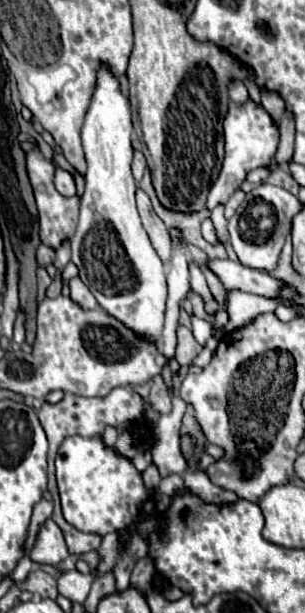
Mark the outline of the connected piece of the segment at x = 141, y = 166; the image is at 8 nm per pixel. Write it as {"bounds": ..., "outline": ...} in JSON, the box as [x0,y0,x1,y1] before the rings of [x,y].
{"bounds":[133,151,147,181],"outline":[[[135,151],[135,157],[133,157],[133,177],[135,177],[135,181],[141,181],[145,169],[147,169],[147,163],[145,163],[143,153]]]}

